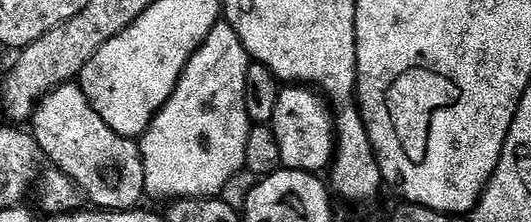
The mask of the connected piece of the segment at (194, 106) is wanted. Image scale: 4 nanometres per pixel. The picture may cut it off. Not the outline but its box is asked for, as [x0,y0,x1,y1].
[140,20,252,200]

